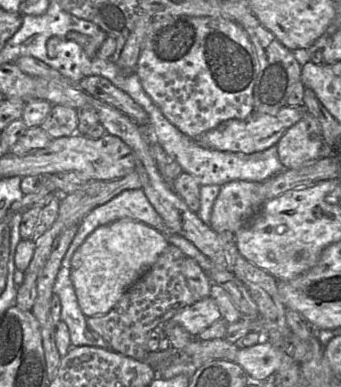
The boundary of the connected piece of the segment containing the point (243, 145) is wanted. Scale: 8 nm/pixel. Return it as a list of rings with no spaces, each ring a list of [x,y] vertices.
[[[285,104],[275,114],[253,112],[246,119],[225,120],[215,128],[200,134],[195,141],[203,147],[220,151],[243,152],[245,154],[260,152],[276,145],[282,135],[306,113],[307,109],[304,104],[298,106]]]

